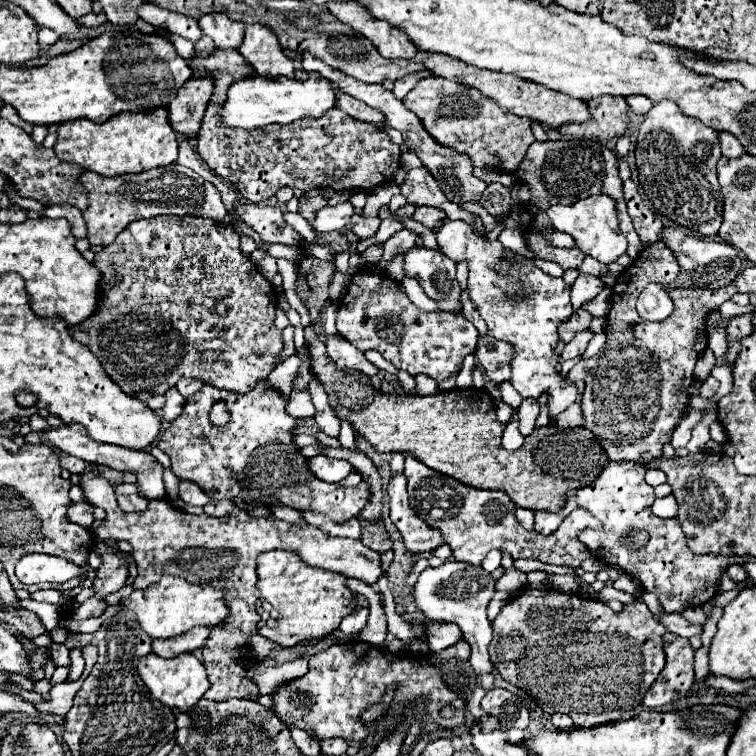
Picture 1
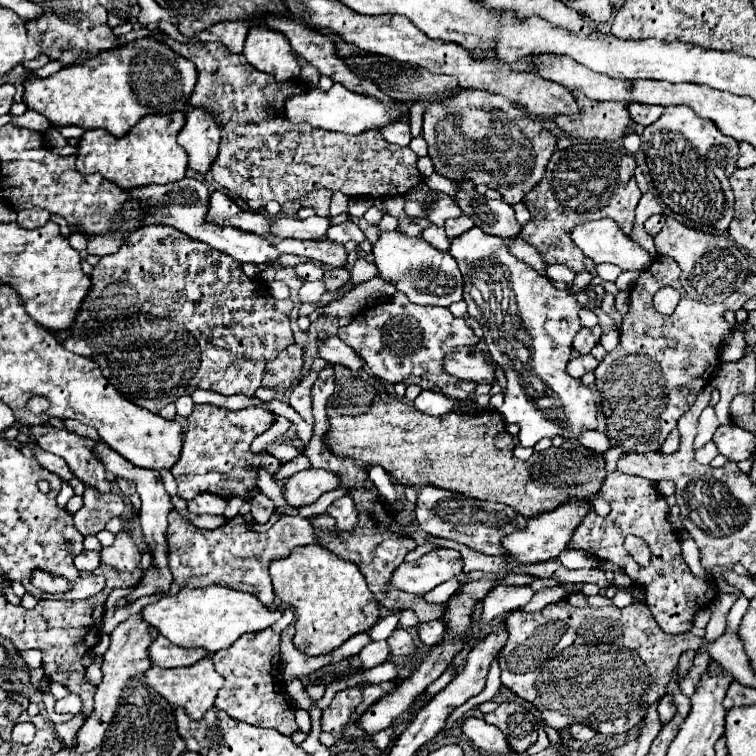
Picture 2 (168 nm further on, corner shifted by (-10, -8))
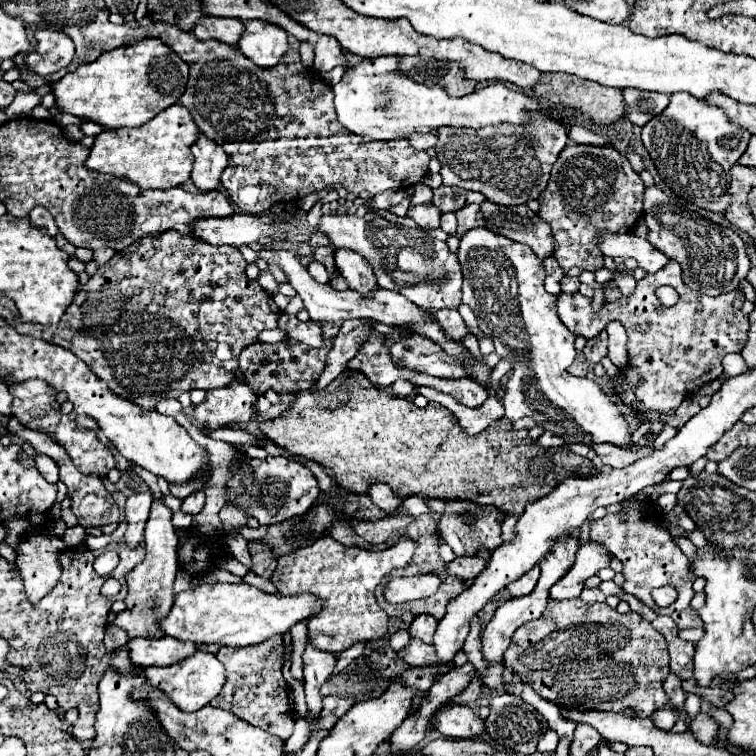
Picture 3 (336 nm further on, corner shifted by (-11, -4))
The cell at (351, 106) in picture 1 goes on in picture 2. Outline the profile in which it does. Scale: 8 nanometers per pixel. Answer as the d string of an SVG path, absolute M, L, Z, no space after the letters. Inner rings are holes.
M392 122L388 126L378 128L378 132L390 142L390 144L398 144L398 146L408 146L412 136L410 136L410 128L402 122Z

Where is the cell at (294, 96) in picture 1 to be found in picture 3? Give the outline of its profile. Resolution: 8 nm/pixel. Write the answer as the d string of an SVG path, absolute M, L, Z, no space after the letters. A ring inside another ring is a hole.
M399 56L363 60L355 68L347 68L339 84L333 86L335 110L339 122L357 136L369 136L371 140L397 140L409 134L429 134L441 126L465 126L465 128L485 128L495 124L529 124L531 114L541 114L561 124L569 124L569 118L555 108L543 108L535 98L509 90L501 82L489 84L473 94L453 98L439 84L427 86L399 74Z

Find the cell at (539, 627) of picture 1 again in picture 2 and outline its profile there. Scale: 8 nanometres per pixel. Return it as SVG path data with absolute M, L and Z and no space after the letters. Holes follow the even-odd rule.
M560 600L544 606L538 612L510 612L506 624L508 642L498 656L502 684L516 696L534 704L540 710L544 724L560 730L572 722L578 722L604 736L632 730L646 716L648 706L660 700L666 692L680 654L686 650L698 650L702 644L702 638L694 636L692 632L674 636L662 632L644 602L632 602L626 608L576 608L566 600Z

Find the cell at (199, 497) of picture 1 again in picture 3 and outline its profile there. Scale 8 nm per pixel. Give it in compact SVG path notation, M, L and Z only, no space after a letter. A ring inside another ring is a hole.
M197 490L197 492L193 492L191 496L187 496L187 498L183 500L181 510L183 510L185 514L195 516L195 514L199 514L199 512L203 510L203 506L205 506L205 492L203 492L203 490Z

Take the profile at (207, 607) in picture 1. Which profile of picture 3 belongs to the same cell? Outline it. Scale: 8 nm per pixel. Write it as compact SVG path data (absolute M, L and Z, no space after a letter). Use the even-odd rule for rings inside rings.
M199 584L193 590L179 592L175 604L161 628L167 636L177 640L189 640L195 644L219 644L219 646L251 646L261 644L273 636L283 636L293 624L309 620L319 612L321 600L311 594L275 596L249 584Z

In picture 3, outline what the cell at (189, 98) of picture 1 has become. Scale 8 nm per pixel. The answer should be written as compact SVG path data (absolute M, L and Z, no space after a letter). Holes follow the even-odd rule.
M201 134L199 140L191 146L191 152L195 156L193 172L191 172L193 184L203 192L215 190L221 182L223 170L227 168L225 150Z

